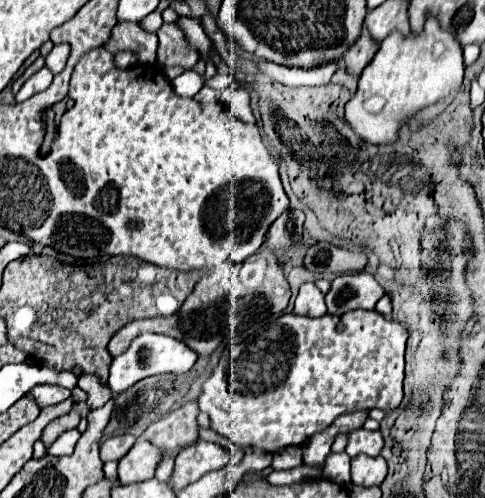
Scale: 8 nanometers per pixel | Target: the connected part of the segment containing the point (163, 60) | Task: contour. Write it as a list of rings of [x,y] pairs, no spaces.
[[[163,24],[157,32],[159,36],[159,50],[157,50],[157,64],[161,68],[167,66],[183,66],[191,70],[197,60],[201,58],[199,50],[189,46],[185,32],[177,24]]]

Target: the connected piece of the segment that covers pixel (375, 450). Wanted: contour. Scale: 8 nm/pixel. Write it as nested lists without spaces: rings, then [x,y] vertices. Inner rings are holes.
[[[363,428],[349,434],[349,444],[347,444],[347,454],[351,458],[359,456],[359,454],[367,454],[367,456],[379,456],[383,448],[383,440],[381,440],[381,434],[379,430],[377,432],[365,432]]]

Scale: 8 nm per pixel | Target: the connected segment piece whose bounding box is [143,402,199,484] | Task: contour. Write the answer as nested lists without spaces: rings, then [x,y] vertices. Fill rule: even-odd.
[[[185,402],[181,408],[173,410],[169,416],[153,422],[143,438],[151,444],[157,444],[159,448],[165,450],[165,460],[161,460],[155,478],[159,482],[167,482],[171,480],[173,474],[173,454],[179,446],[187,446],[193,444],[197,440],[197,414],[199,414],[199,406],[197,402]]]

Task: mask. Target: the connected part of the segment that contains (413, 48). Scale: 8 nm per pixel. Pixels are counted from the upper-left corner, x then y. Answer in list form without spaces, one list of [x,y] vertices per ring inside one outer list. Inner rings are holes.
[[[429,16],[421,34],[403,36],[401,32],[389,34],[375,54],[375,58],[365,66],[359,88],[355,96],[345,106],[345,118],[353,132],[367,142],[385,144],[397,138],[403,120],[417,110],[457,94],[463,80],[463,52],[461,44],[441,28],[441,24]],[[435,42],[443,44],[443,52],[433,56]]]

